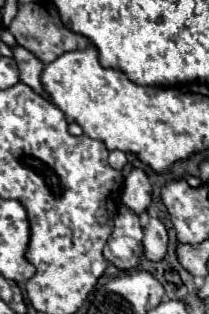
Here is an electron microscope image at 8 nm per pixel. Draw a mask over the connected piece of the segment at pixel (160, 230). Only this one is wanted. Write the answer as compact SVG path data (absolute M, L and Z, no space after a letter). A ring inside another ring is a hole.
M149 217L143 229L143 253L151 261L159 261L167 253L167 229L157 217Z

